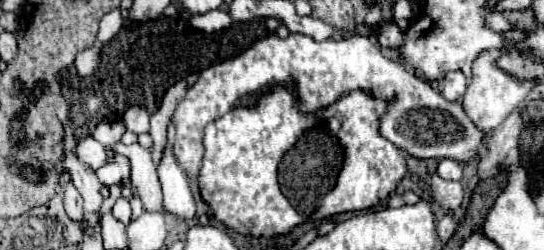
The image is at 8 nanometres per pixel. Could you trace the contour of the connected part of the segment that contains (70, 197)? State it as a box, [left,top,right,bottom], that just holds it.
[64,183,84,223]

